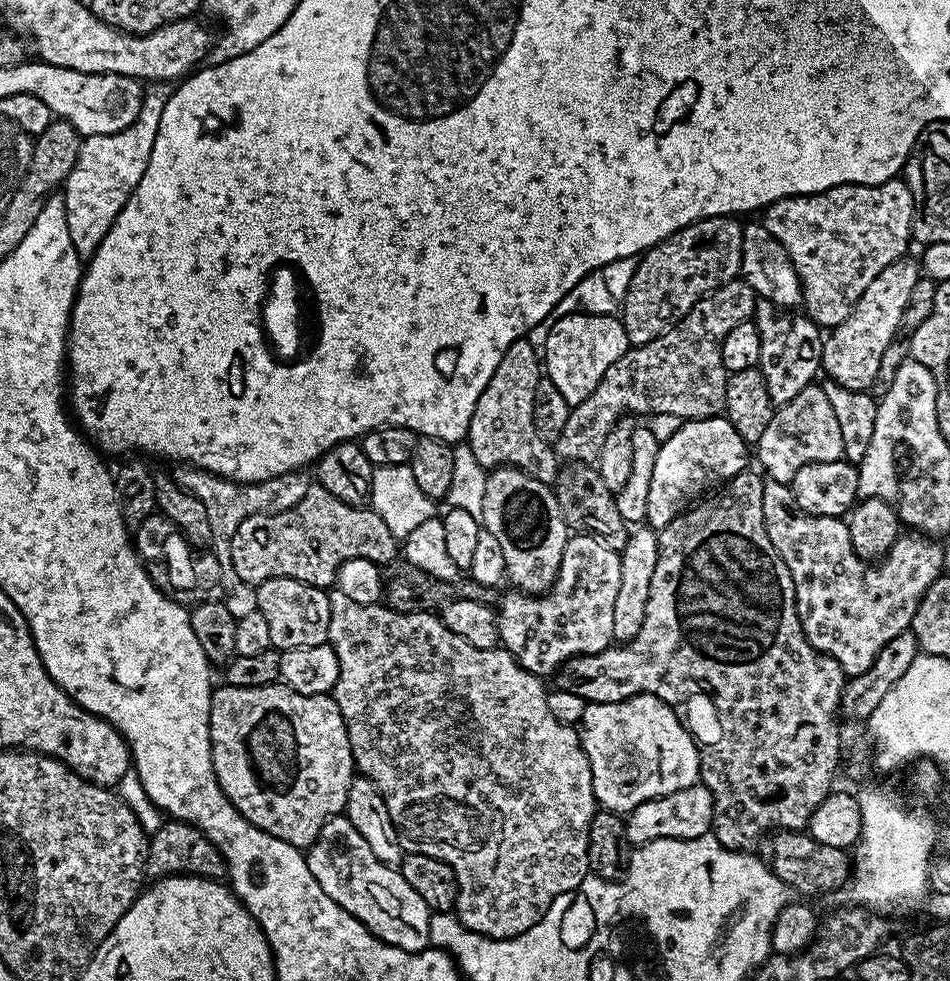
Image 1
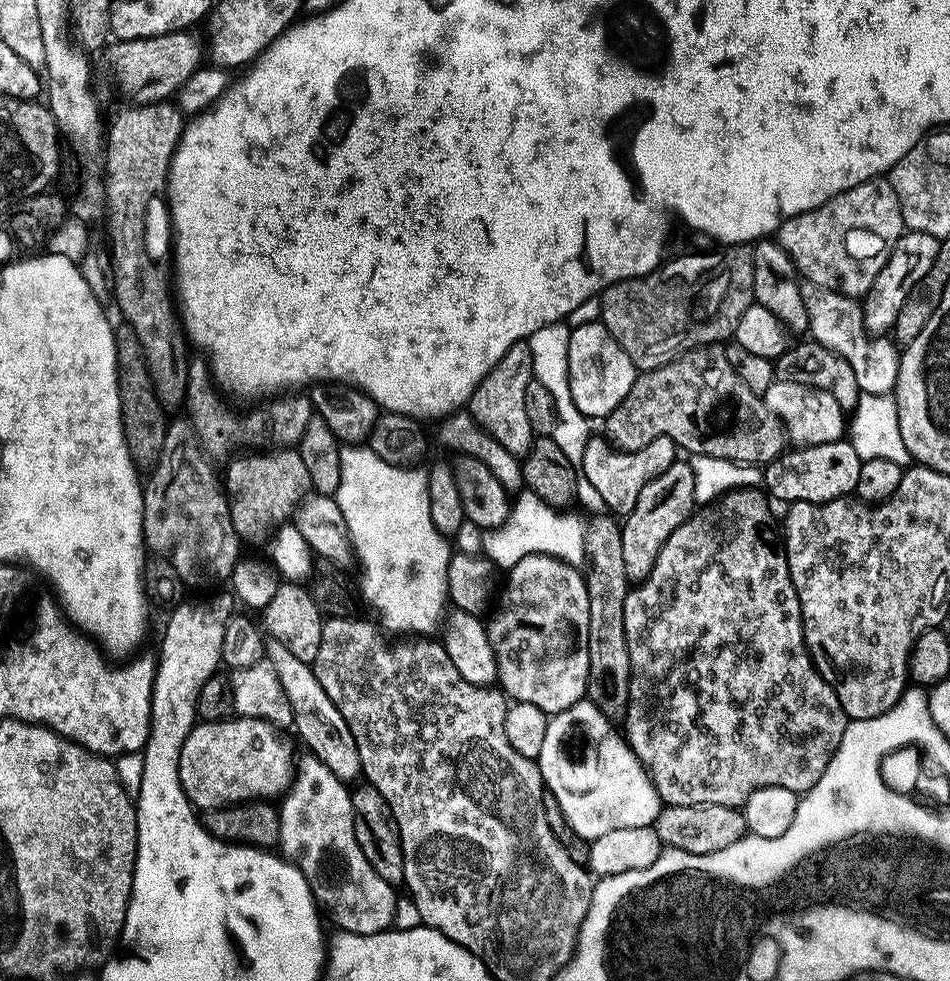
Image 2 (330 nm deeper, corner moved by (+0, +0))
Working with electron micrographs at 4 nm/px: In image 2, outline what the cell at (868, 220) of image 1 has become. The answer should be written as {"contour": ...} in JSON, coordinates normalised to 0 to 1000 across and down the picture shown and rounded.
{"contour":[[[923,181],[883,196],[859,212],[828,221],[819,233],[819,242],[826,259],[838,268],[837,276],[847,286],[851,284],[852,291],[908,304],[953,235],[945,198],[941,198],[934,181]]]}

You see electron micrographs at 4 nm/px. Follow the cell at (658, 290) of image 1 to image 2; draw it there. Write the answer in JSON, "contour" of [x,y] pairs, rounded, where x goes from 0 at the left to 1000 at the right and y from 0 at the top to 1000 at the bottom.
{"contour":[[[768,249],[759,252],[759,257],[737,257],[734,261],[716,261],[713,265],[696,268],[694,273],[689,273],[687,277],[682,277],[679,281],[668,281],[667,283],[659,283],[646,287],[635,298],[631,299],[632,306],[632,323],[631,329],[638,332],[638,336],[646,345],[646,349],[651,349],[651,353],[655,353],[655,357],[659,357],[659,361],[663,365],[663,369],[671,377],[681,377],[683,375],[692,375],[698,371],[704,371],[706,367],[712,367],[716,363],[721,363],[724,359],[731,358],[733,355],[744,355],[746,353],[757,352],[759,349],[766,349],[774,344],[777,327],[780,326],[781,320],[785,320],[785,316],[794,308],[794,257],[787,249]]]}

